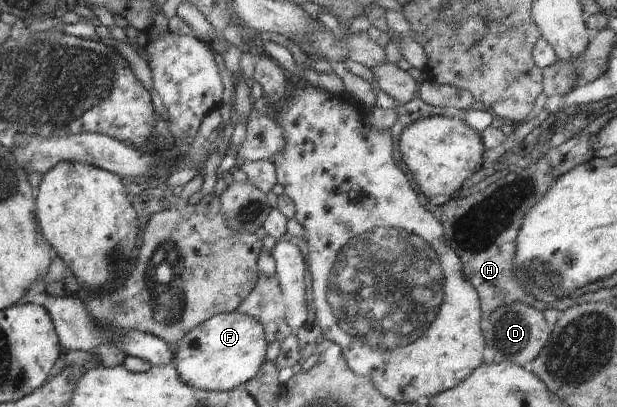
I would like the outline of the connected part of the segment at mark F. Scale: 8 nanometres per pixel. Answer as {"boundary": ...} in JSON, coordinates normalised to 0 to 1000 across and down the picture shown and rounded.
{"boundary":[[[386,764],[347,774],[303,816],[282,853],[280,897],[292,934],[326,961],[371,961],[412,929],[429,889],[434,843],[429,811],[413,781]]]}

